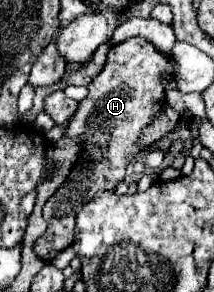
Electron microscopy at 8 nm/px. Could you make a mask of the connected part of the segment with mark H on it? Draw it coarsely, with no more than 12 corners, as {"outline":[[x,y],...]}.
{"outline":[[140,36],[108,50],[68,122],[88,140],[44,206],[52,262],[78,210],[114,192],[164,106],[174,62]]}

